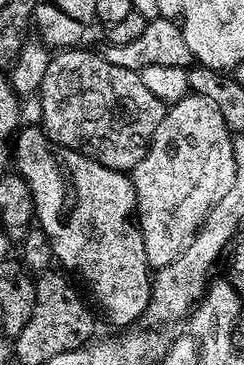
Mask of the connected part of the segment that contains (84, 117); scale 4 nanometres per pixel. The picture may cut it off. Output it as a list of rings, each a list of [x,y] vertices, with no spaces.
[[[82,46],[71,47],[51,55],[40,91],[42,121],[40,127],[60,146],[72,148],[90,160],[117,172],[129,173],[144,158],[156,126],[166,116],[167,105],[144,86],[141,75],[124,66],[112,66],[97,51],[85,52]]]

